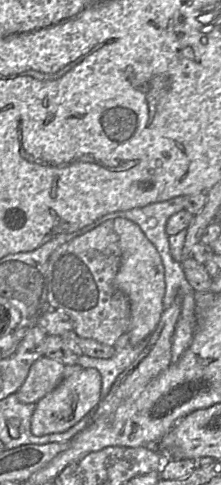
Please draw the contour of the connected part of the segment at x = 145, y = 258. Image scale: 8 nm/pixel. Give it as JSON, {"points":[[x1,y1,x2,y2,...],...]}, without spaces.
{"points":[[125,218,113,220,113,229,119,238,121,261,114,278,114,285,123,292,130,303,128,335,133,345,142,343,156,329,163,311,165,296,164,267,155,246,147,239,140,227]]}

